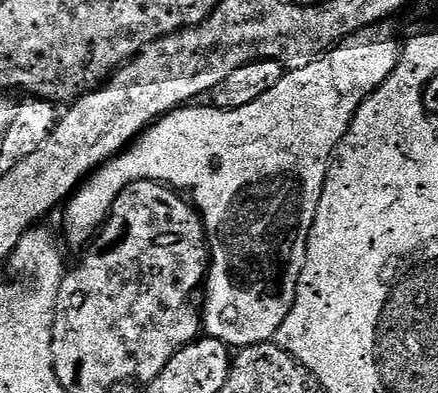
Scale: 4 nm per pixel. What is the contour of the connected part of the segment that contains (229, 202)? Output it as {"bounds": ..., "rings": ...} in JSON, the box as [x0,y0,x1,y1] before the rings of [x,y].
{"bounds":[66,22,401,350],"rings":[[[384,22],[374,24],[368,28],[362,28],[353,33],[349,38],[345,38],[341,43],[335,45],[331,51],[323,56],[318,56],[309,66],[301,66],[284,71],[281,82],[273,86],[257,102],[249,102],[249,106],[241,106],[241,110],[221,110],[214,106],[207,108],[195,108],[199,106],[184,106],[176,108],[174,112],[168,112],[166,116],[159,117],[146,132],[142,133],[130,146],[123,149],[118,155],[111,157],[106,164],[96,168],[66,201],[67,208],[67,236],[75,244],[86,245],[107,223],[111,214],[111,207],[115,205],[115,200],[131,184],[138,180],[155,180],[159,184],[166,184],[180,193],[186,194],[191,203],[199,210],[199,215],[203,218],[203,228],[207,231],[207,243],[215,246],[219,244],[223,247],[223,252],[227,255],[227,264],[231,267],[231,272],[219,272],[218,263],[212,262],[207,265],[207,278],[205,281],[205,293],[207,297],[201,300],[201,328],[210,339],[219,340],[232,350],[248,348],[251,344],[265,344],[274,341],[277,330],[281,322],[289,314],[289,310],[295,301],[297,286],[301,278],[301,270],[305,266],[305,254],[307,253],[307,243],[309,234],[313,230],[313,222],[317,218],[317,206],[321,202],[323,187],[327,181],[327,172],[331,169],[331,162],[335,155],[335,150],[345,138],[357,110],[375,93],[378,88],[393,74],[393,70],[399,61],[401,51],[401,39],[395,33],[394,23]]]}

